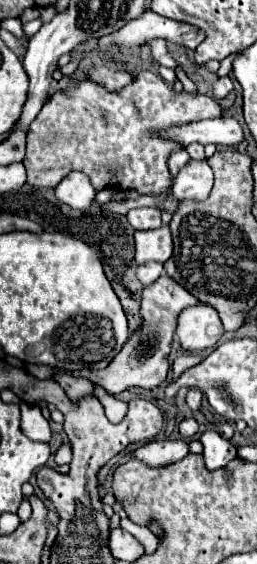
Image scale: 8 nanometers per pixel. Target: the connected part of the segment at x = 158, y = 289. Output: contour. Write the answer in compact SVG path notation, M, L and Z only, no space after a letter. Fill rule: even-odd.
M163 273L153 285L143 287L143 291L141 291L141 307L139 307L139 315L141 315L143 323L141 323L141 327L139 327L135 333L131 333L131 337L125 341L123 349L115 355L115 359L109 363L109 367L105 367L103 370L95 370L85 367L85 369L79 371L65 371L64 369L45 365L26 364L25 368L31 375L41 380L53 378L57 371L63 371L72 375L81 375L81 377L87 377L89 381L101 385L109 395L123 393L125 389L131 389L131 387L153 389L153 387L157 387L161 381L165 381L167 371L169 371L169 361L167 361L167 357L169 357L169 351L171 351L171 341L173 341L173 335L175 335L175 327L177 327L177 315L179 315L185 307L195 305L195 303L199 303L199 301L197 301L195 297L191 297L189 291L185 291L179 283L175 283L169 275Z

